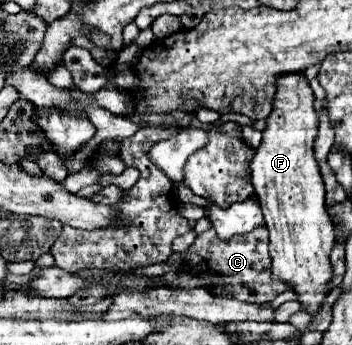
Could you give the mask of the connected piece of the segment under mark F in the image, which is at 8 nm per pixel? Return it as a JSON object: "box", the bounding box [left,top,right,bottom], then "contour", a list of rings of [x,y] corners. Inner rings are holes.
{"box":[251,72,335,314],"contour":[[[303,72],[283,74],[277,78],[275,86],[273,110],[265,120],[267,126],[263,130],[263,140],[251,162],[251,182],[259,196],[265,226],[269,230],[273,260],[271,276],[273,280],[289,282],[301,308],[315,314],[331,292],[329,282],[333,278],[333,268],[329,254],[335,246],[333,222],[325,208],[325,186],[313,150],[317,138],[315,96]]]}

